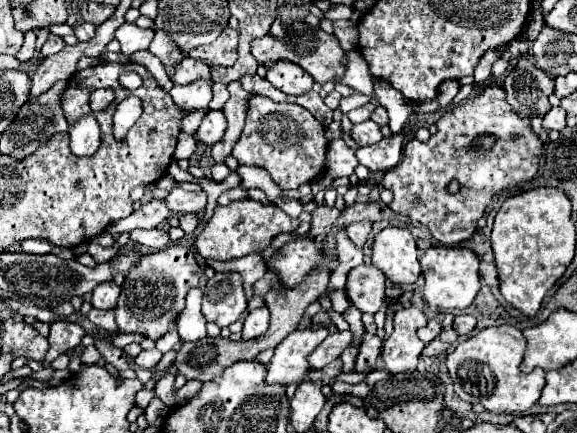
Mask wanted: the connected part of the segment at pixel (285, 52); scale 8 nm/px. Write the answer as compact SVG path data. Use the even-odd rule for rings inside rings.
M294 20L286 24L286 34L284 38L276 38L272 34L266 34L262 38L258 38L256 42L252 42L252 54L260 64L266 62L278 62L278 60L288 60L298 64L300 68L304 68L318 84L326 84L328 80L342 76L344 68L346 68L346 54L340 48L338 40L334 34L326 34L324 30L316 30L312 26L308 26L306 22Z

